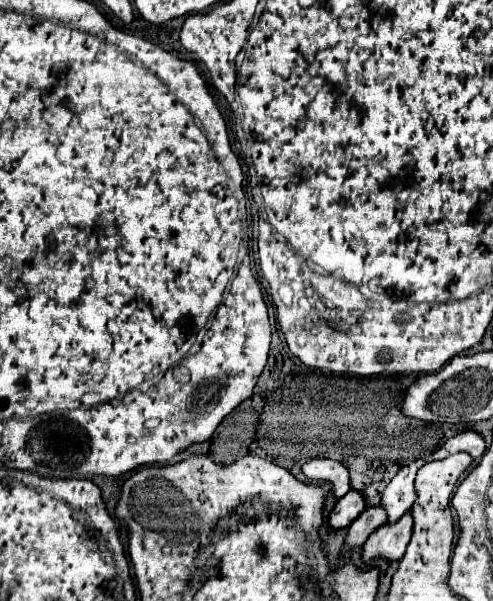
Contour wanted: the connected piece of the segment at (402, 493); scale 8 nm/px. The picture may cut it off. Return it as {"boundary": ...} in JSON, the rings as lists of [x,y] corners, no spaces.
{"boundary":[[[416,459],[408,465],[404,465],[396,477],[390,481],[390,485],[382,493],[382,505],[388,511],[388,521],[400,519],[416,501],[416,489],[414,489],[414,479],[418,469],[426,463],[428,459]]]}

